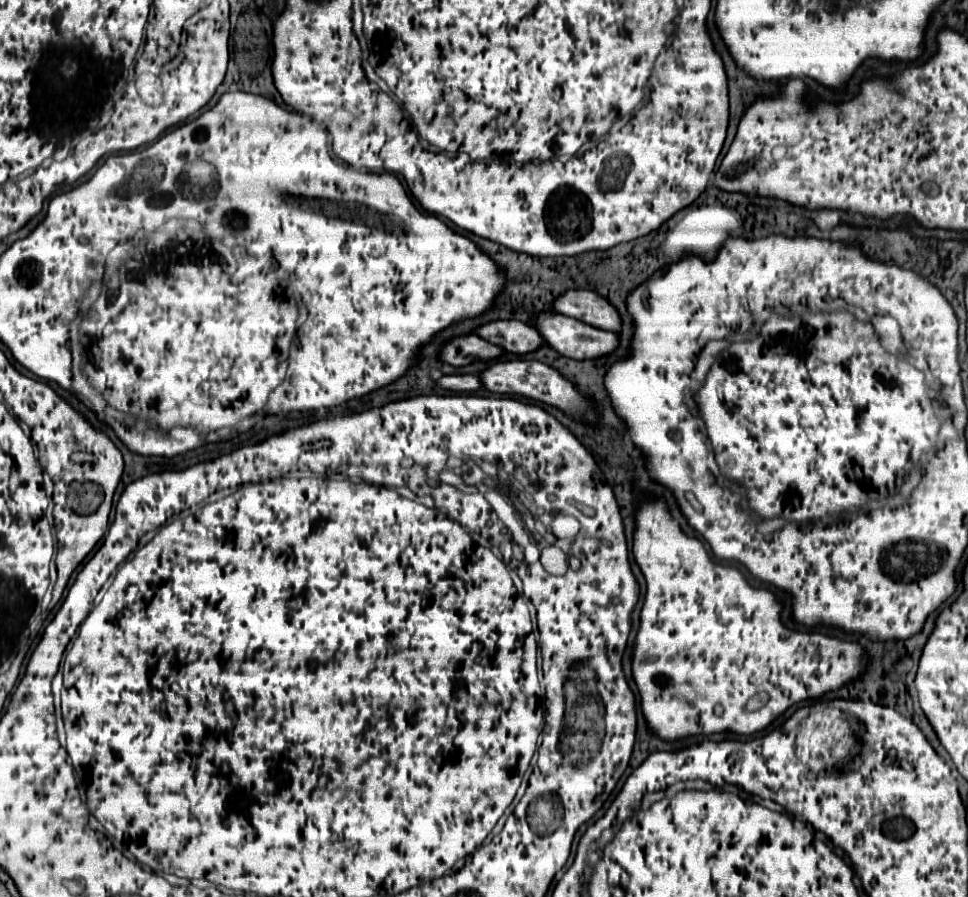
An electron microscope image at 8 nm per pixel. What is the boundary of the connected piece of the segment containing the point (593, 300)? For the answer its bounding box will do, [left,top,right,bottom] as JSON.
[556,291,622,331]

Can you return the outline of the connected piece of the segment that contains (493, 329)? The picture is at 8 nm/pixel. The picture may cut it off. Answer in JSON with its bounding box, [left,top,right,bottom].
[478,321,546,353]

